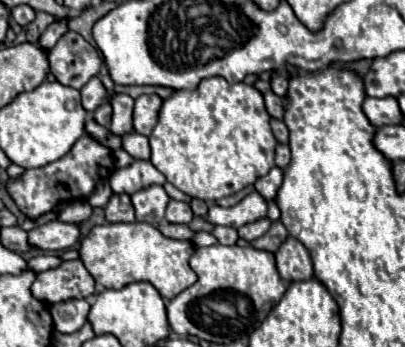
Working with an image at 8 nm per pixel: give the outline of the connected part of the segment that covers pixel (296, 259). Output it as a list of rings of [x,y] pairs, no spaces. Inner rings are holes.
[[[288,236],[286,242],[278,248],[276,266],[286,284],[312,278],[310,252],[306,252],[306,248],[292,236]]]

